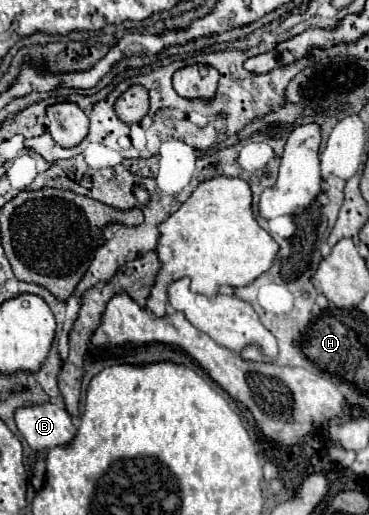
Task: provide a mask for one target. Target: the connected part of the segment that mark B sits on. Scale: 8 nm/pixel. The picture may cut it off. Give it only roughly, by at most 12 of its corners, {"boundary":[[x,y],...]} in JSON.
{"boundary":[[54,402],[16,410],[34,452],[68,446],[72,418]]}

